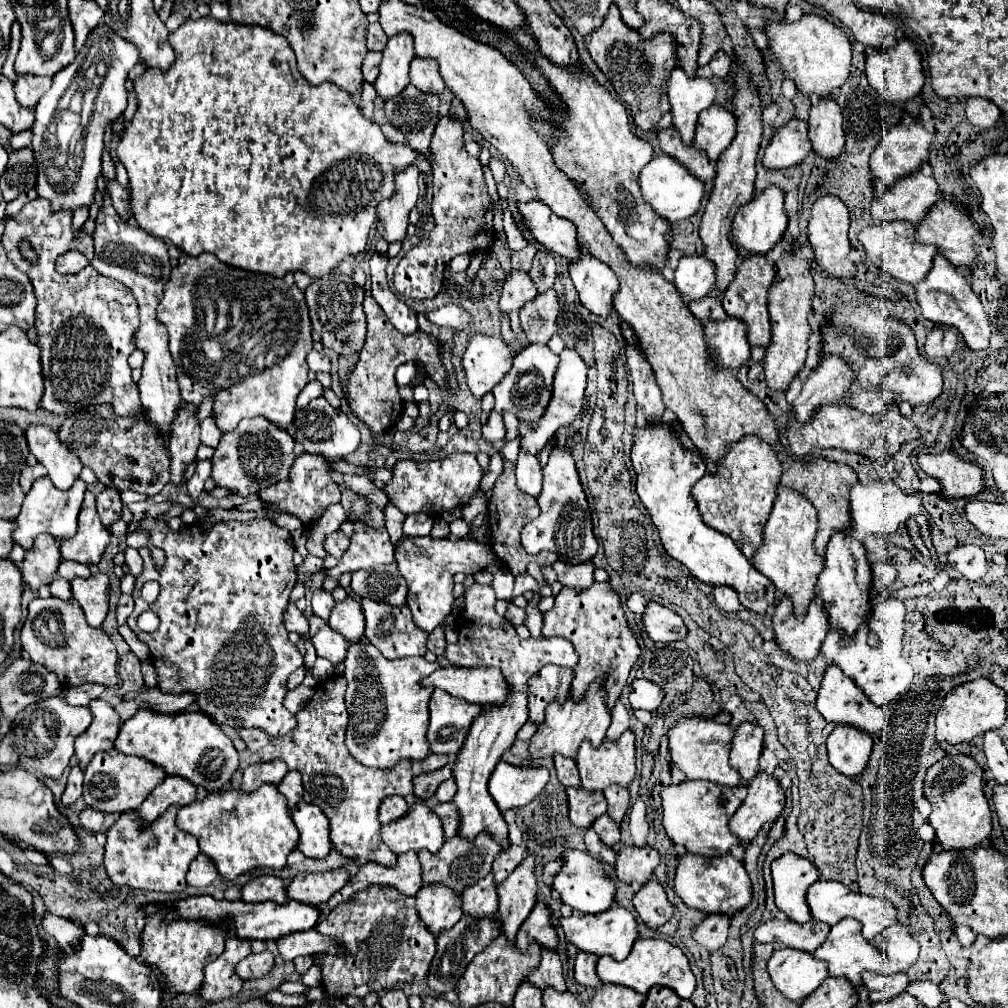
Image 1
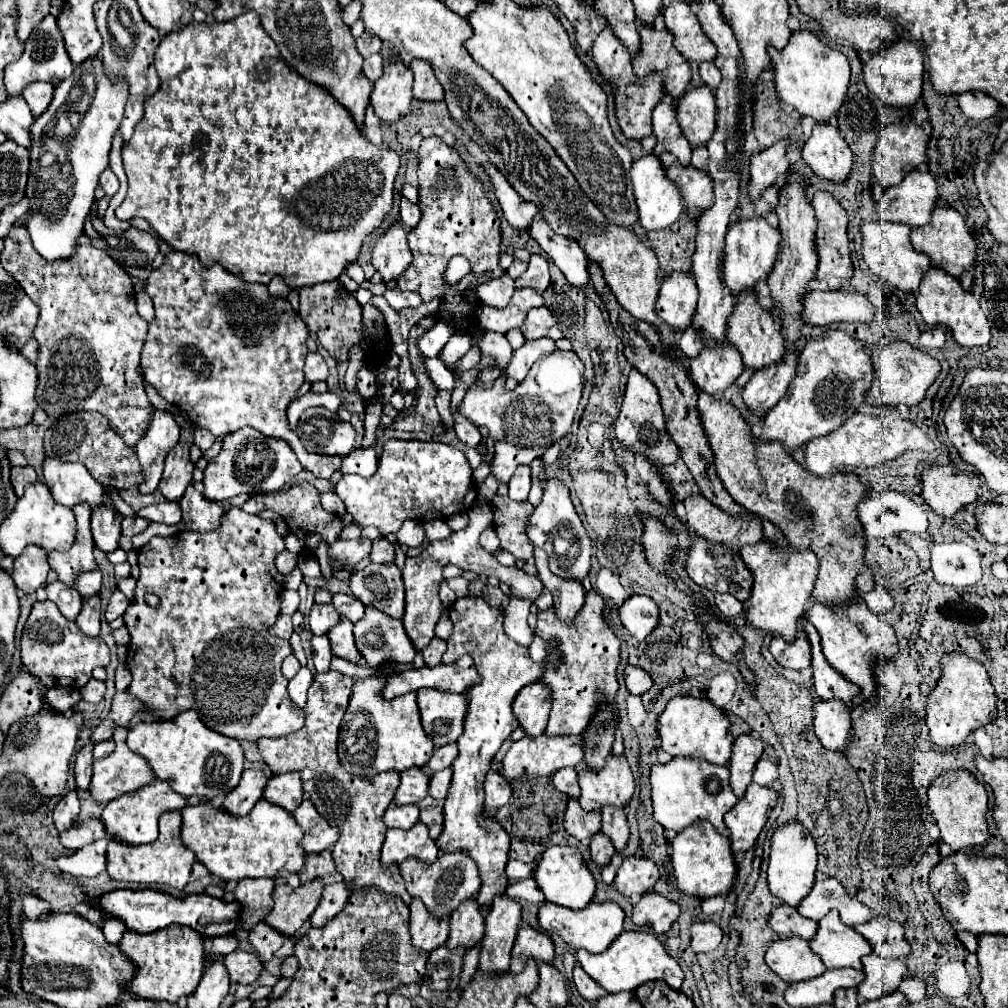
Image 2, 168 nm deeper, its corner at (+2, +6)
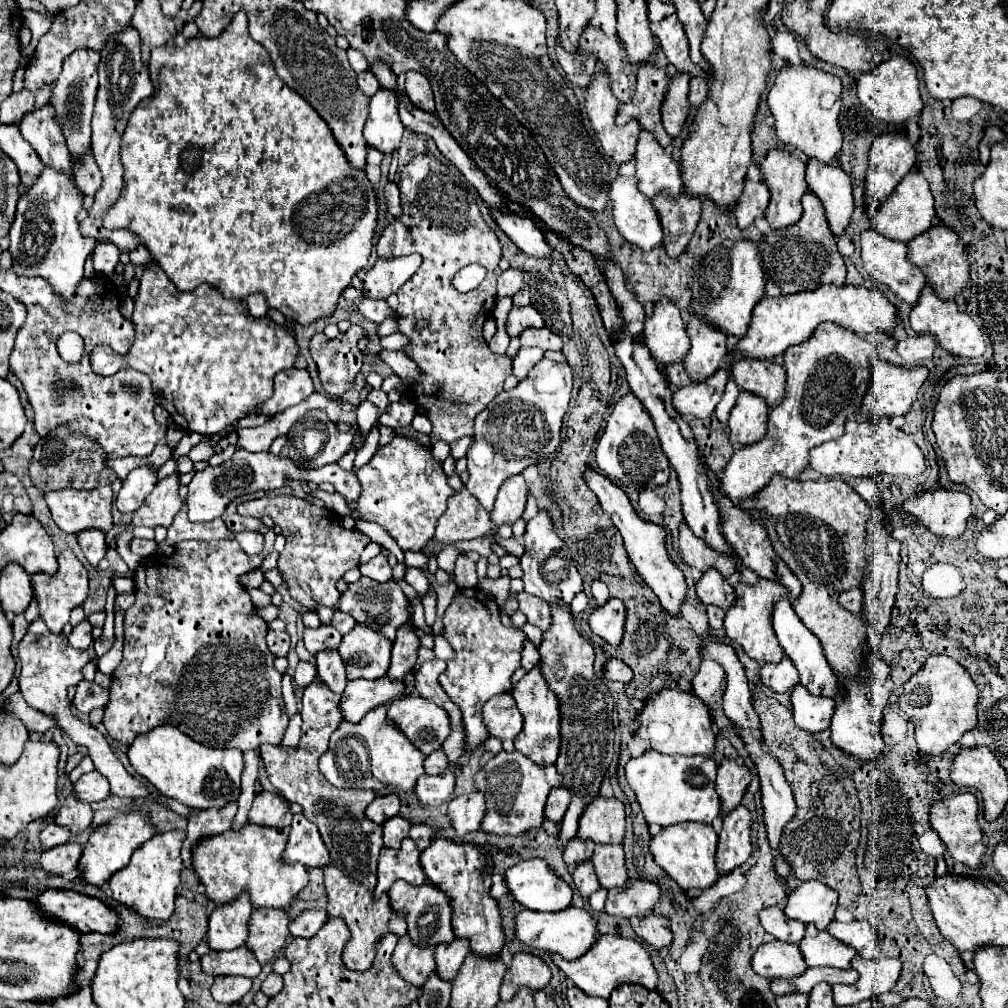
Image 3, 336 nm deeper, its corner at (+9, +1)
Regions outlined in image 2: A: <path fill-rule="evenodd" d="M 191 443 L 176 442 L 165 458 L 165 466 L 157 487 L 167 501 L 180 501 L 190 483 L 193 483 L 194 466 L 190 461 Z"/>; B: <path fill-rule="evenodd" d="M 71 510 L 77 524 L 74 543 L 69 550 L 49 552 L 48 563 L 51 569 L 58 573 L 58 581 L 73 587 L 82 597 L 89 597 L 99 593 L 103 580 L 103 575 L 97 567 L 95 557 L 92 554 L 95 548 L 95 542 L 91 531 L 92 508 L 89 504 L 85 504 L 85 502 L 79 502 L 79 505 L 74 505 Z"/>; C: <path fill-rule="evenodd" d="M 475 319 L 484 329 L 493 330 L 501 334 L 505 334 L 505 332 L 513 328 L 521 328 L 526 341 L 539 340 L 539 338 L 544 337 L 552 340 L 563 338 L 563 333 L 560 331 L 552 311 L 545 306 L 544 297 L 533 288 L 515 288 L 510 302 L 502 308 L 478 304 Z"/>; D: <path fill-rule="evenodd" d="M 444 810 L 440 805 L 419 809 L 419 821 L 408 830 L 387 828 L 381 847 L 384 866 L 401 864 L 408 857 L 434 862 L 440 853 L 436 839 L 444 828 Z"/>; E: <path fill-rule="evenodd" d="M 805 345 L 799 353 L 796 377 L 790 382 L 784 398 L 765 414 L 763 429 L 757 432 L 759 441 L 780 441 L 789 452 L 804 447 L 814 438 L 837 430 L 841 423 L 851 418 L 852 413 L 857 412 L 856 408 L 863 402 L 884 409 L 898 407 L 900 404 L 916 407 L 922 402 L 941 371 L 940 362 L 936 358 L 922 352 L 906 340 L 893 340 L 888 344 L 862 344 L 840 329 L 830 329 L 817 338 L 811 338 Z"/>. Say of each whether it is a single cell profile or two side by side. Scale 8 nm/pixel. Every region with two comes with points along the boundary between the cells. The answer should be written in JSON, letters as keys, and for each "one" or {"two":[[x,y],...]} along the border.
{"A":"one","B":{"two":[[97,567],[80,573],[74,579],[73,586]]},"C":{"two":[[544,305],[534,306],[525,315],[521,327]]},"D":{"two":[[419,821],[428,828],[428,835],[435,840]]},"E":{"two":[[864,344],[863,347],[873,369],[870,385],[864,396],[865,401]]}}

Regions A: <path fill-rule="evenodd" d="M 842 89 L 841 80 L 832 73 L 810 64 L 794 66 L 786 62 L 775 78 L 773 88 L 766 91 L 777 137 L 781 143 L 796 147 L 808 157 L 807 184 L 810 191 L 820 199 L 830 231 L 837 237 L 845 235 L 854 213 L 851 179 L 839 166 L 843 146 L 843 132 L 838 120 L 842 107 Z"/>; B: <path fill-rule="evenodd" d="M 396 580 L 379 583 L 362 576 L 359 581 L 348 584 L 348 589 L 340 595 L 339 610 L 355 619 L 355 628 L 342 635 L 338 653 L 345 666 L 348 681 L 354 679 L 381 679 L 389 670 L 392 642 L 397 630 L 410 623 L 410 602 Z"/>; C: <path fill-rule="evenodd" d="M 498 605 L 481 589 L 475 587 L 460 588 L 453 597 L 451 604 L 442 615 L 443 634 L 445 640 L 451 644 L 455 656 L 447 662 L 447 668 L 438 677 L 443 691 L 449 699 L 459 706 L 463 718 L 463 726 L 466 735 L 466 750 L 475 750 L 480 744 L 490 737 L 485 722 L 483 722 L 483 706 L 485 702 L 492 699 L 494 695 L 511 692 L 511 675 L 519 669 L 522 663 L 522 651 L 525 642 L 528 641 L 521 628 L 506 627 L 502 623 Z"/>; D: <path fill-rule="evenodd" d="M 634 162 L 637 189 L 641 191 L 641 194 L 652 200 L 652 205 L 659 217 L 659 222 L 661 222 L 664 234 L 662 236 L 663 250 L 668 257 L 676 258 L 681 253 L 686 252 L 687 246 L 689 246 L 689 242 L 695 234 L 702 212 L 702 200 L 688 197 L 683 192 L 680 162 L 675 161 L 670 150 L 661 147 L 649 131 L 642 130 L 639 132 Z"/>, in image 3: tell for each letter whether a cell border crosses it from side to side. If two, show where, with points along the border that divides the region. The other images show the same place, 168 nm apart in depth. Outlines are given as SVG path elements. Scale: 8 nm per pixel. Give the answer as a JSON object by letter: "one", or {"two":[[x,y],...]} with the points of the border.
{"A":{"two":[[808,159],[816,158],[826,164],[838,165]]},"B":{"two":[[356,624],[365,624],[392,641]]},"C":"one","D":{"two":[[682,192],[672,198],[664,193],[660,193],[652,200]]}}

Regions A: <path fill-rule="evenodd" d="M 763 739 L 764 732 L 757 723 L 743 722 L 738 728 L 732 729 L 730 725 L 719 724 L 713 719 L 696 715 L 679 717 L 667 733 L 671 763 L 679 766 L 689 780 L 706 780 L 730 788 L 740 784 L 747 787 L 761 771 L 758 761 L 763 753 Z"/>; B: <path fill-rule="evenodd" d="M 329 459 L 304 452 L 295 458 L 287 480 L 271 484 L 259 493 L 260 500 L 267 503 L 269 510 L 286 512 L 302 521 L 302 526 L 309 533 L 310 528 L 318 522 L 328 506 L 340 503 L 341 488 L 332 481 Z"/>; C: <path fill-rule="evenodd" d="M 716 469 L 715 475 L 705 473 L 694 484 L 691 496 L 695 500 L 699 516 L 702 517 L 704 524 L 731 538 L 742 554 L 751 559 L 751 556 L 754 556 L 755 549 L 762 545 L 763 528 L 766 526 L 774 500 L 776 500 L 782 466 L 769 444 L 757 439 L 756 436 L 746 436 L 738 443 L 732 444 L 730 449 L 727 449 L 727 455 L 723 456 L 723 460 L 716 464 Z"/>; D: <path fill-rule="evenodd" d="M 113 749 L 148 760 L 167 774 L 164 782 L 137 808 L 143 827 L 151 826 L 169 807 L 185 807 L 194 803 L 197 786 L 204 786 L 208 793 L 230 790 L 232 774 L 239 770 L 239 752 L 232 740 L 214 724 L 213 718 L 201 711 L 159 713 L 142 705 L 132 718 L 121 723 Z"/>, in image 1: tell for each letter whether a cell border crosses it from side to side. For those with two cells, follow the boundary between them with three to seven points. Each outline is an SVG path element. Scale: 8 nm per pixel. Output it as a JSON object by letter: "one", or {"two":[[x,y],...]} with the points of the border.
{"A":{"two":[[735,729],[730,744],[729,763],[737,771],[740,783]]},"B":"one","C":"one","D":{"two":[[167,776],[179,775],[195,787]]}}

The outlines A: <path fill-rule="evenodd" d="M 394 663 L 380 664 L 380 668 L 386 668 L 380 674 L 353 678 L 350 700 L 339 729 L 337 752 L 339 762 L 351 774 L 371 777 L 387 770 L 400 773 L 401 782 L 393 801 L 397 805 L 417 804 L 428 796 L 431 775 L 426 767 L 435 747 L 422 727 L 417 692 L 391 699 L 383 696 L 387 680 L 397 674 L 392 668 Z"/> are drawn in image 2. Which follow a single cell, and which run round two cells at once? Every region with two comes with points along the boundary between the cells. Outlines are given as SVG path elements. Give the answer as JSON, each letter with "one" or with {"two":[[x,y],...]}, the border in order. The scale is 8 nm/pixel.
{"A":{"two":[[425,768],[413,765],[400,773]]}}

